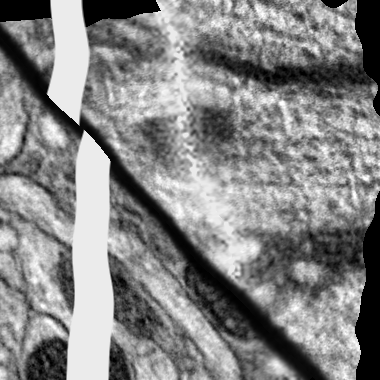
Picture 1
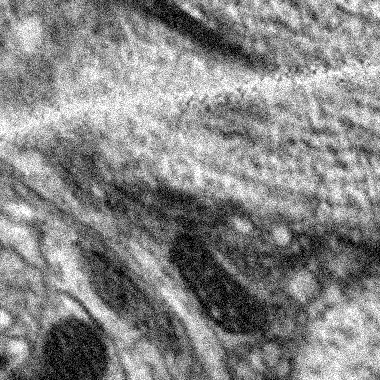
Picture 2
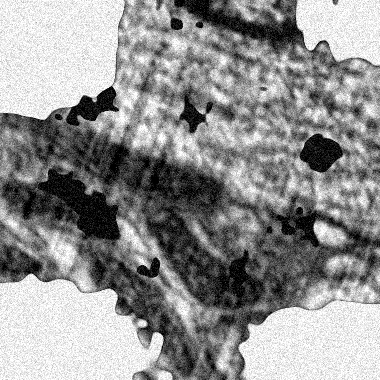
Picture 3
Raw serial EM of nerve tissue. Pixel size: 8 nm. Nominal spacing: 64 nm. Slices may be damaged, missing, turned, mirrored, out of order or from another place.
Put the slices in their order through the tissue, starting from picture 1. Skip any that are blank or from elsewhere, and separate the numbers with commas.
1, 2, 3

